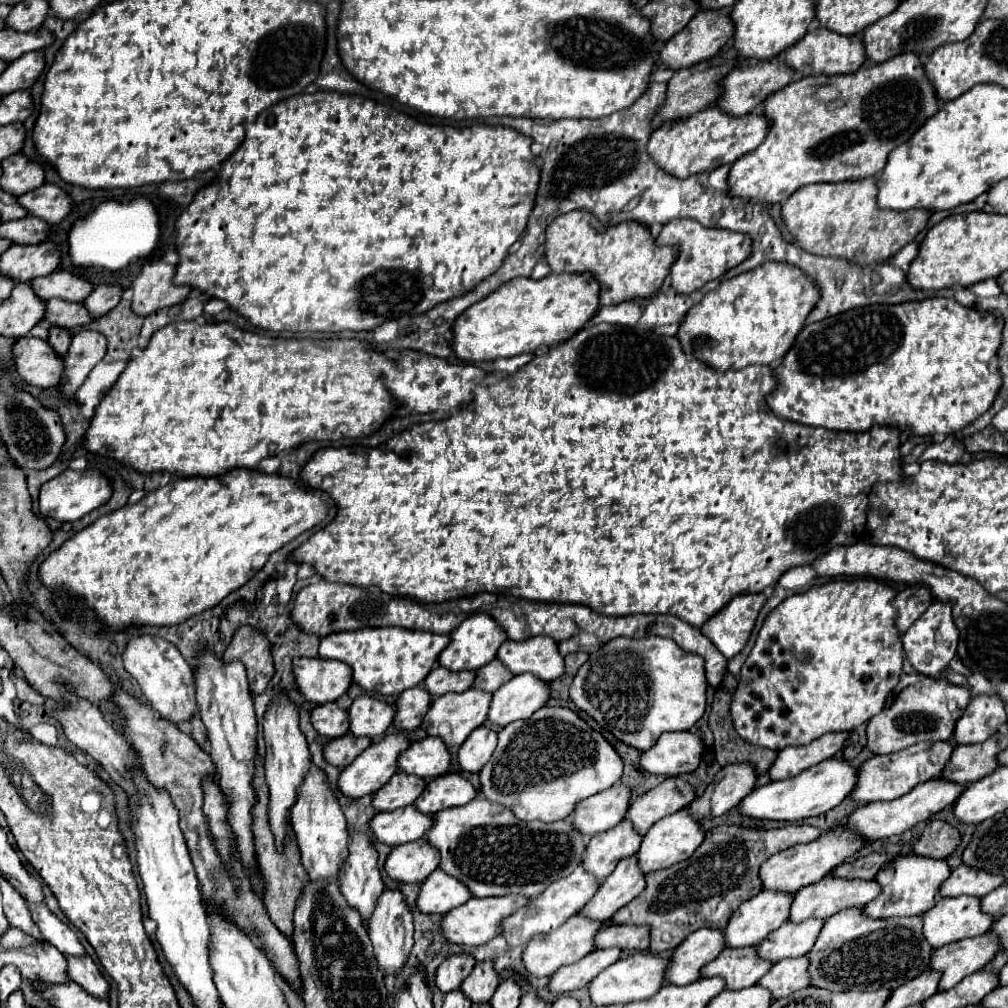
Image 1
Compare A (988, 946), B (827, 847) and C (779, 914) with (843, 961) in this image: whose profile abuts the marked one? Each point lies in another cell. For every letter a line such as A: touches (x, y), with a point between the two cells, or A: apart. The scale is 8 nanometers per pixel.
A: touches (929, 959)
B: apart
C: apart

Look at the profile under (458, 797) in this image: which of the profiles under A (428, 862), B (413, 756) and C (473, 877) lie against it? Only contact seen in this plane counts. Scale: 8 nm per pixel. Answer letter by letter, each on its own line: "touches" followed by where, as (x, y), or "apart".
A: apart
B: touches (437, 776)
C: touches (456, 806)

